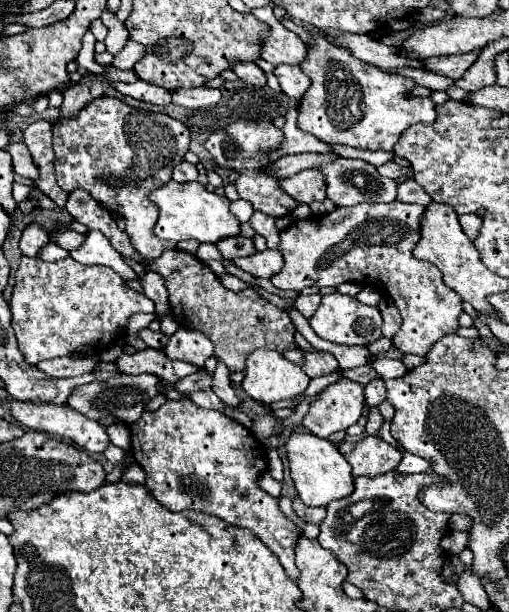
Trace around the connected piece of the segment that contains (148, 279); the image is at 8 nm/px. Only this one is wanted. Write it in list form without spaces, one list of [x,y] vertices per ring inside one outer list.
[[[147,270],[147,272],[143,274],[143,278],[139,278],[139,282],[141,282],[143,288],[145,288],[145,296],[155,302],[155,312],[157,312],[157,314],[171,316],[171,308],[169,308],[169,302],[167,302],[165,280],[163,280],[159,274]]]

